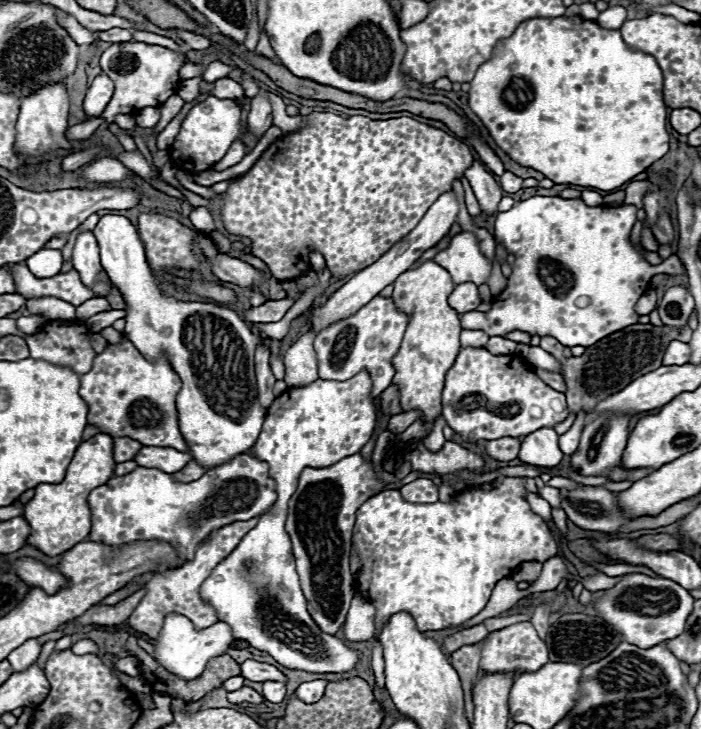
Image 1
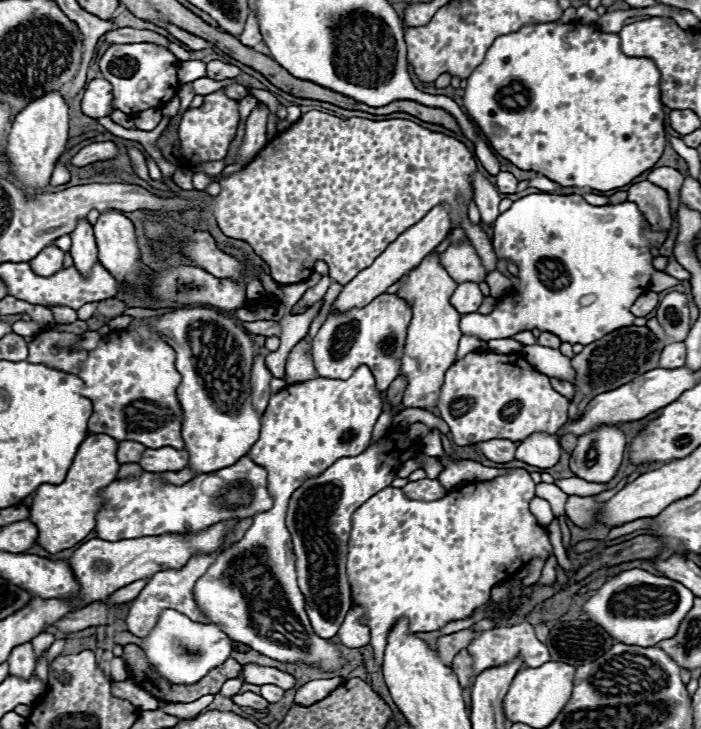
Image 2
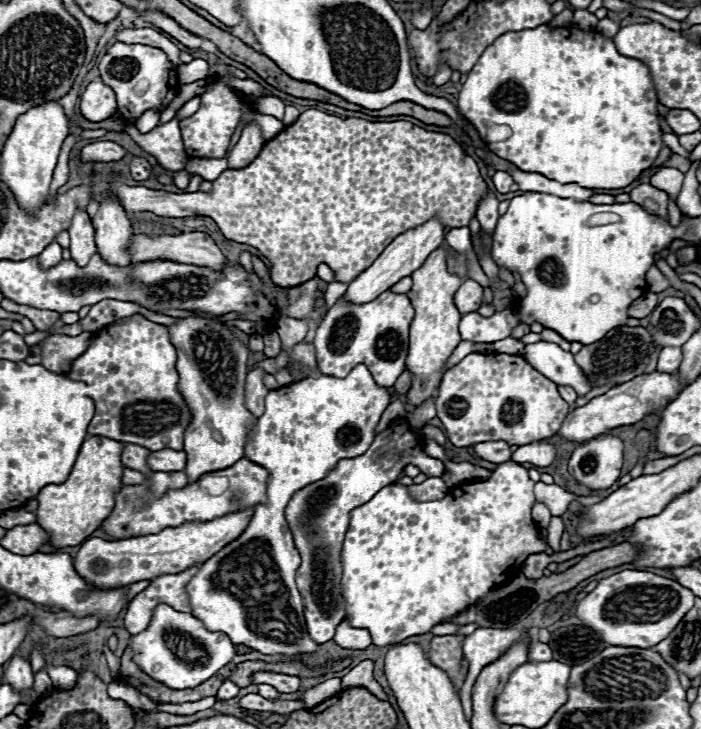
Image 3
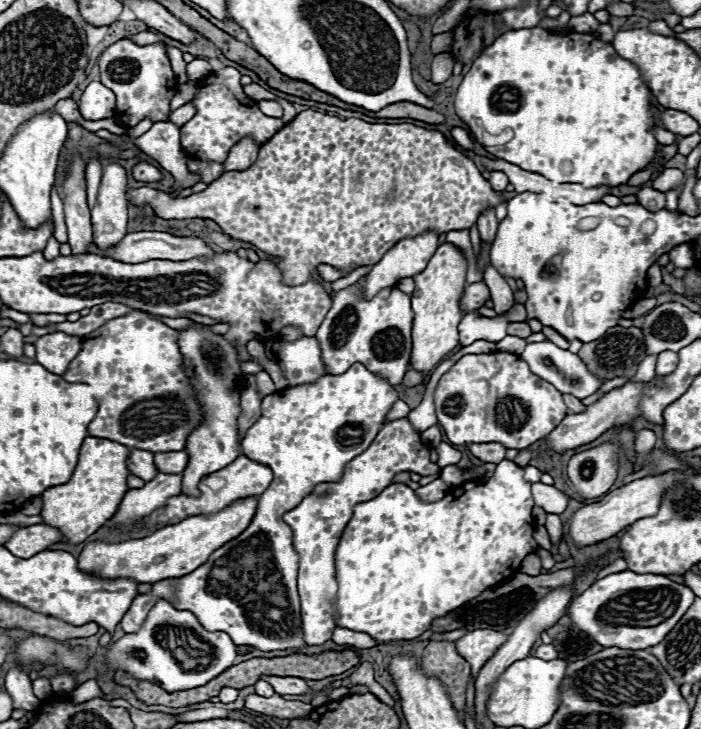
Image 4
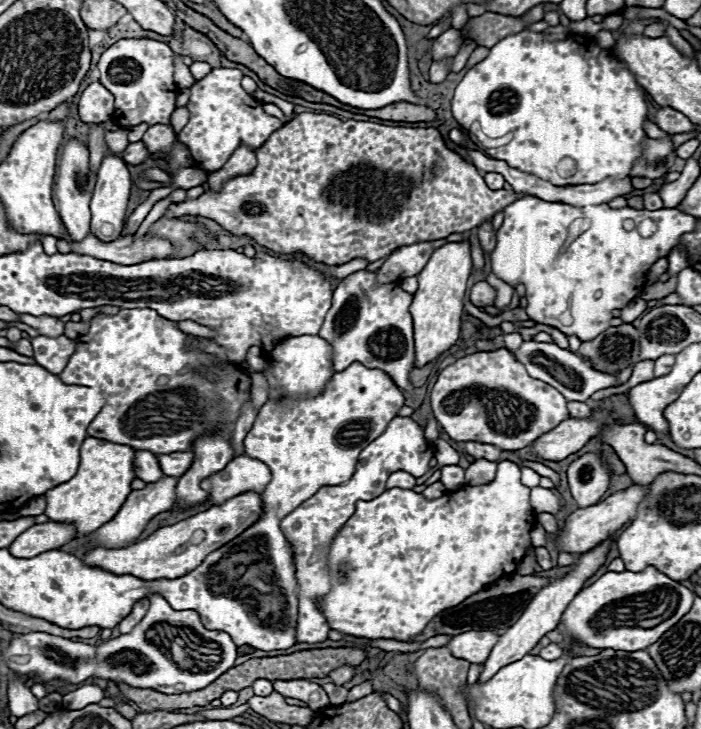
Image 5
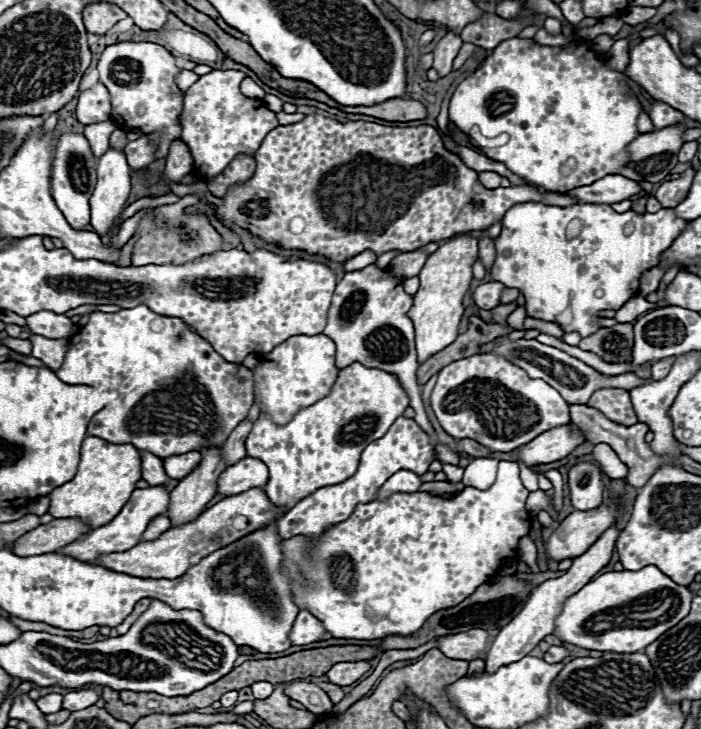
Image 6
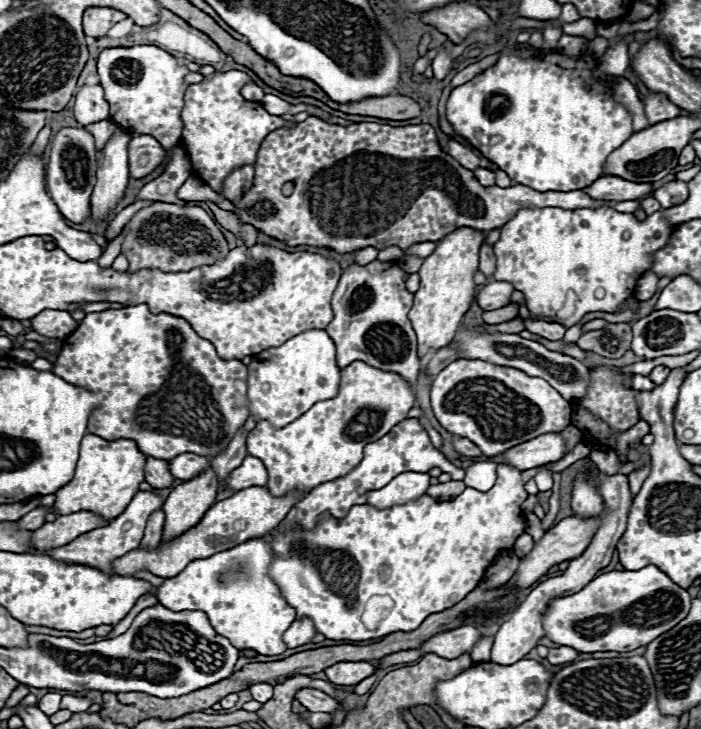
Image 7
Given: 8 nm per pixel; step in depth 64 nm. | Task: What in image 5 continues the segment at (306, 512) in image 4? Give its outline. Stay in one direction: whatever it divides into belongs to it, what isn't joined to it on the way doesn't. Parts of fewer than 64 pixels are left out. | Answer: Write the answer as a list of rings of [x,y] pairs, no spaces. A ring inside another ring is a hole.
[[[396,416],[382,436],[378,436],[374,442],[370,442],[362,454],[358,456],[356,472],[346,484],[338,486],[322,486],[314,496],[304,500],[298,508],[294,508],[280,524],[284,530],[284,536],[294,548],[296,558],[296,578],[300,586],[300,614],[296,624],[296,640],[298,642],[324,642],[328,638],[328,622],[318,610],[316,602],[320,596],[328,594],[330,580],[326,570],[326,554],[328,546],[334,538],[334,534],[342,528],[342,524],[354,514],[354,506],[358,500],[376,498],[376,494],[382,494],[386,488],[388,474],[396,470],[408,470],[410,474],[424,476],[430,466],[430,458],[434,456],[430,442],[424,438],[424,428],[420,428],[412,418]],[[444,466],[440,480],[448,490],[458,490],[464,484],[464,470],[460,466]]]

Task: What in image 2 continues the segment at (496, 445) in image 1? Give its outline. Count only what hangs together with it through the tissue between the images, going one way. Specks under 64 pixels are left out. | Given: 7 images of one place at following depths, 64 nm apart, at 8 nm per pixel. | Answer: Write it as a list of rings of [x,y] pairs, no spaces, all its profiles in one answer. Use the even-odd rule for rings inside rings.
[[[488,440],[488,442],[480,442],[478,450],[492,462],[512,462],[514,460],[514,452],[518,448],[518,442],[510,442],[510,440]]]

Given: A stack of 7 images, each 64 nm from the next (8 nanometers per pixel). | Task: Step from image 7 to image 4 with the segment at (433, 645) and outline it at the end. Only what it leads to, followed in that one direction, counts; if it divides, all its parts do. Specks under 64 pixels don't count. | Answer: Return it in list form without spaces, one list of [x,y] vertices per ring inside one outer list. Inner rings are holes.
[[[472,630],[456,640],[458,654],[468,660],[471,674],[478,674],[478,670],[492,658],[492,654],[506,642],[506,634],[496,630]]]

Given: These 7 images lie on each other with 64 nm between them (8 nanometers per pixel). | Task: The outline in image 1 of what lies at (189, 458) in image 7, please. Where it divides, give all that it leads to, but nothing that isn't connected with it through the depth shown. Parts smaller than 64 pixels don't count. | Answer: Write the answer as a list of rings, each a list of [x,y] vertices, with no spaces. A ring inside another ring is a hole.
[[[144,446],[136,458],[134,458],[140,466],[148,466],[148,468],[158,468],[164,470],[168,474],[174,474],[176,470],[182,470],[192,456],[188,452],[178,452],[174,448],[158,448],[158,446]]]

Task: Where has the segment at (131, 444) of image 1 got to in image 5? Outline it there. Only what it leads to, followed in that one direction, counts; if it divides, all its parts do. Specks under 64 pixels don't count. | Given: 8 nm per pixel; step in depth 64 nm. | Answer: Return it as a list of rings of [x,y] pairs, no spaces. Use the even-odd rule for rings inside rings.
[[[138,450],[136,452],[134,470],[136,470],[136,476],[142,478],[144,482],[158,482],[164,476],[164,472],[162,472],[162,468],[158,464],[156,454],[146,452],[146,450]]]

